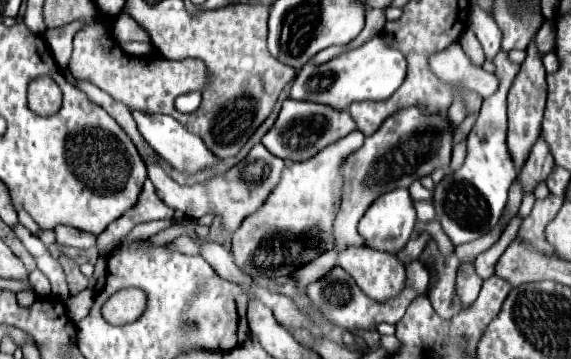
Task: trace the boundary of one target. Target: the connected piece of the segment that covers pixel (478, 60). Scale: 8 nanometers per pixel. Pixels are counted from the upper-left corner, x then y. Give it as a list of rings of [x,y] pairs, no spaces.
[[[470,28],[460,36],[460,44],[462,44],[464,52],[470,56],[470,60],[472,60],[474,64],[482,66],[482,62],[484,62],[484,52],[482,52],[482,46],[480,46],[476,34],[474,34]]]

